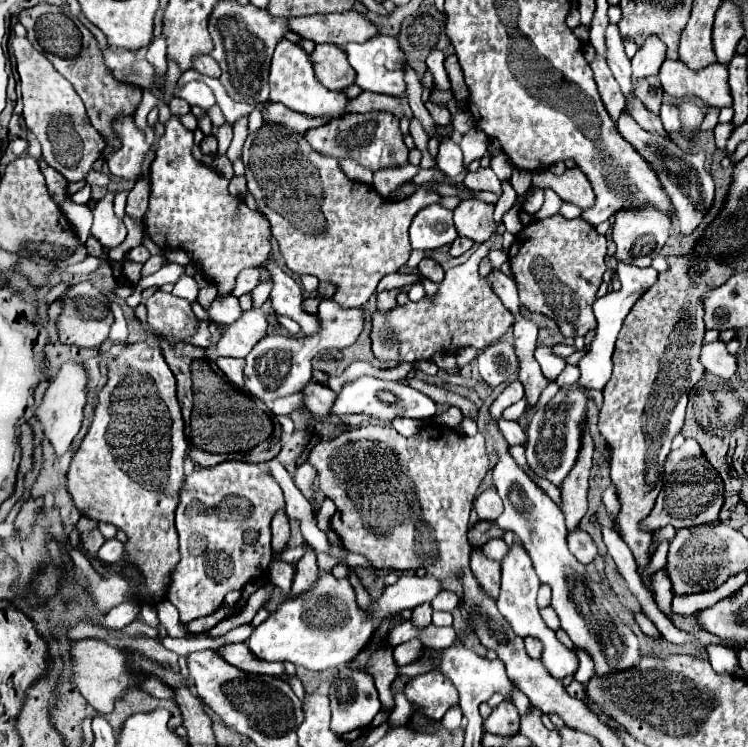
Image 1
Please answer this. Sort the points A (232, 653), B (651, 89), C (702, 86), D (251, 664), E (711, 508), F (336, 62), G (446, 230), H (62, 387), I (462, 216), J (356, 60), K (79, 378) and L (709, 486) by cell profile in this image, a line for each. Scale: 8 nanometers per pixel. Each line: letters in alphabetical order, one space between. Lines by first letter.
A D
B
C
E L
F
G
H K
I
J

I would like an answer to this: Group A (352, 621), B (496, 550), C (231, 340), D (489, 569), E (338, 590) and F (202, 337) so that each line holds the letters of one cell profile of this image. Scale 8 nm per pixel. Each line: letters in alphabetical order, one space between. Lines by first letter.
A E
B
C
D
F

